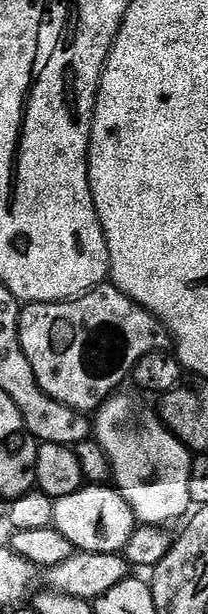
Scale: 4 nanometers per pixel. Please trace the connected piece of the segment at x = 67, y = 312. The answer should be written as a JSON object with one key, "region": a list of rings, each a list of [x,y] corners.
{"region":[[[113,283],[95,285],[72,301],[35,301],[27,304],[18,314],[18,338],[28,363],[32,363],[40,387],[52,399],[64,403],[78,413],[93,414],[106,404],[114,389],[134,372],[136,363],[148,354],[162,351],[172,338],[165,325],[138,305]]]}

